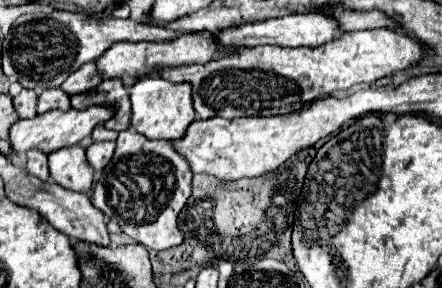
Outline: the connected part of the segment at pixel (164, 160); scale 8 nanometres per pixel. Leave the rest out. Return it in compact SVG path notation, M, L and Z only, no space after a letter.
M123 130L117 138L117 150L113 154L113 160L103 170L101 180L93 186L91 202L95 208L99 208L109 220L117 222L119 228L131 236L135 242L151 248L151 250L167 250L171 246L177 246L183 242L183 234L177 228L177 214L185 206L189 194L191 194L191 168L187 160L173 150L173 146L167 140L147 140L145 136L139 136L137 132Z

